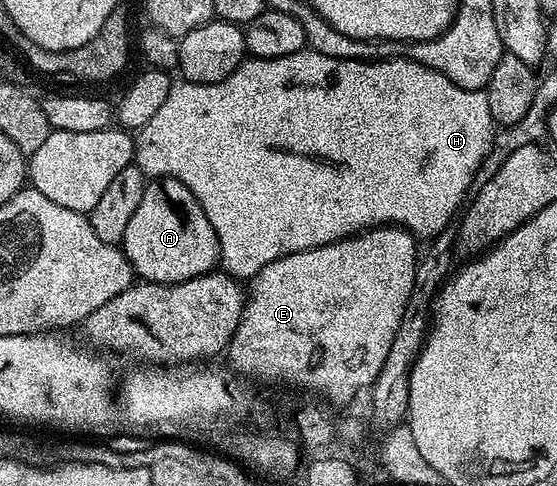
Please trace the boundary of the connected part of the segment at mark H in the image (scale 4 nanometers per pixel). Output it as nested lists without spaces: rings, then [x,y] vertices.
[[[308,48],[291,56],[250,57],[222,82],[199,84],[181,80],[178,81],[178,86],[177,83],[170,85],[163,108],[159,108],[159,112],[155,112],[155,116],[151,116],[151,120],[147,120],[147,124],[141,127],[135,138],[136,165],[141,167],[146,176],[174,178],[191,191],[203,208],[207,220],[211,220],[211,228],[215,228],[215,236],[221,249],[219,266],[224,273],[238,280],[249,280],[260,270],[267,268],[267,264],[283,256],[316,246],[326,246],[374,226],[404,226],[418,239],[432,240],[437,234],[447,230],[450,225],[448,222],[453,217],[453,221],[458,217],[470,193],[472,177],[488,155],[495,133],[495,123],[491,108],[487,108],[484,90],[459,88],[459,84],[447,80],[447,76],[404,56],[385,58],[382,62],[369,61],[359,58],[332,58]]]

